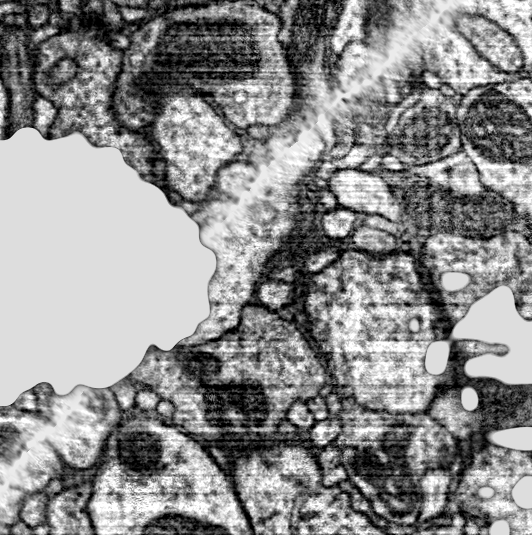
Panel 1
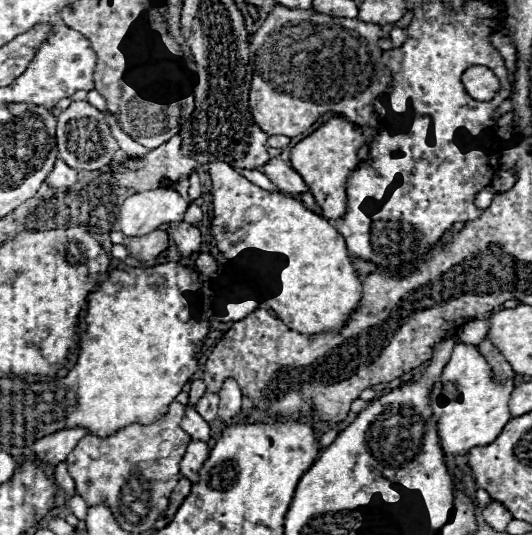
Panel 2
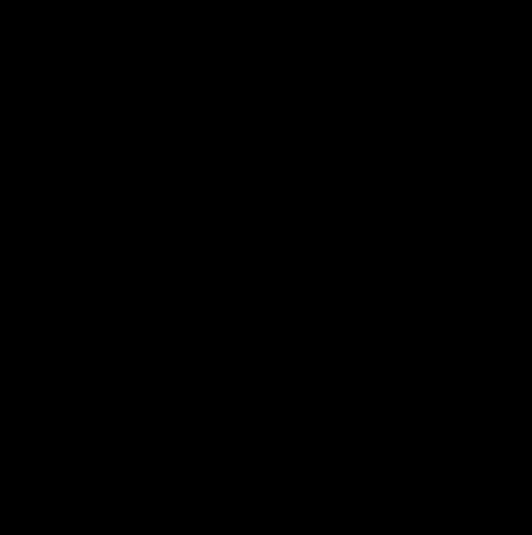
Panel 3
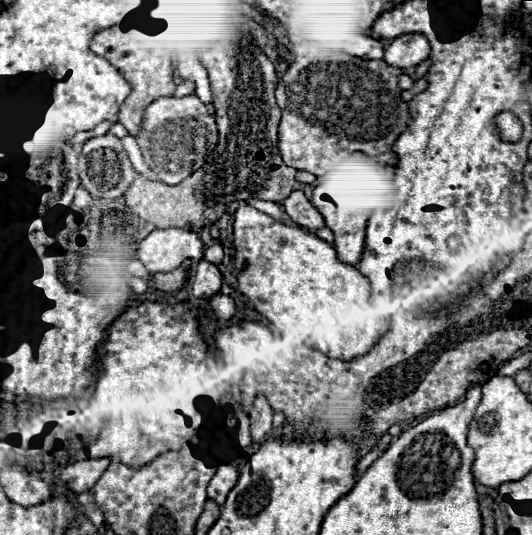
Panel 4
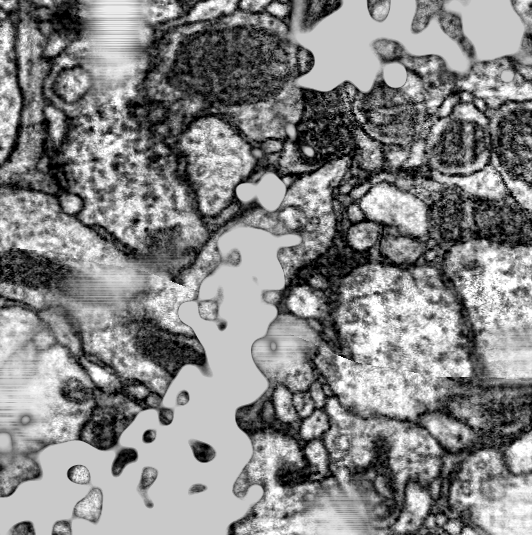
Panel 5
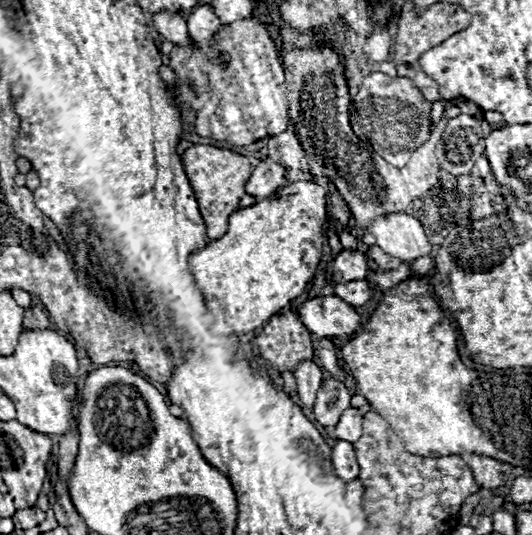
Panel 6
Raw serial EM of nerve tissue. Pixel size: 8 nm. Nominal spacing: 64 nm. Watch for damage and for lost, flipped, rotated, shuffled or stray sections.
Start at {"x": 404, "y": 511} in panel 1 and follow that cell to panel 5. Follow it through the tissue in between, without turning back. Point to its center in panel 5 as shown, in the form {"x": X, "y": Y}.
{"x": 372, "y": 459}

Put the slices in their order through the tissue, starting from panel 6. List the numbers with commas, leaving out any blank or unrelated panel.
6, 4, 2, 5, 1

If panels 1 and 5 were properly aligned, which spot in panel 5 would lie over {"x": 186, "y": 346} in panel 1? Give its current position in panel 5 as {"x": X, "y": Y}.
{"x": 173, "y": 340}

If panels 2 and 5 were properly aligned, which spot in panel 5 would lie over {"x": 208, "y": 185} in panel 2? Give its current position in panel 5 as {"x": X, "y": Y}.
{"x": 340, "y": 189}

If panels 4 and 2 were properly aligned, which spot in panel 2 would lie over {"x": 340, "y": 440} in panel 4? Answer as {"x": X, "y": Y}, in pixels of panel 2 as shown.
{"x": 308, "y": 409}

